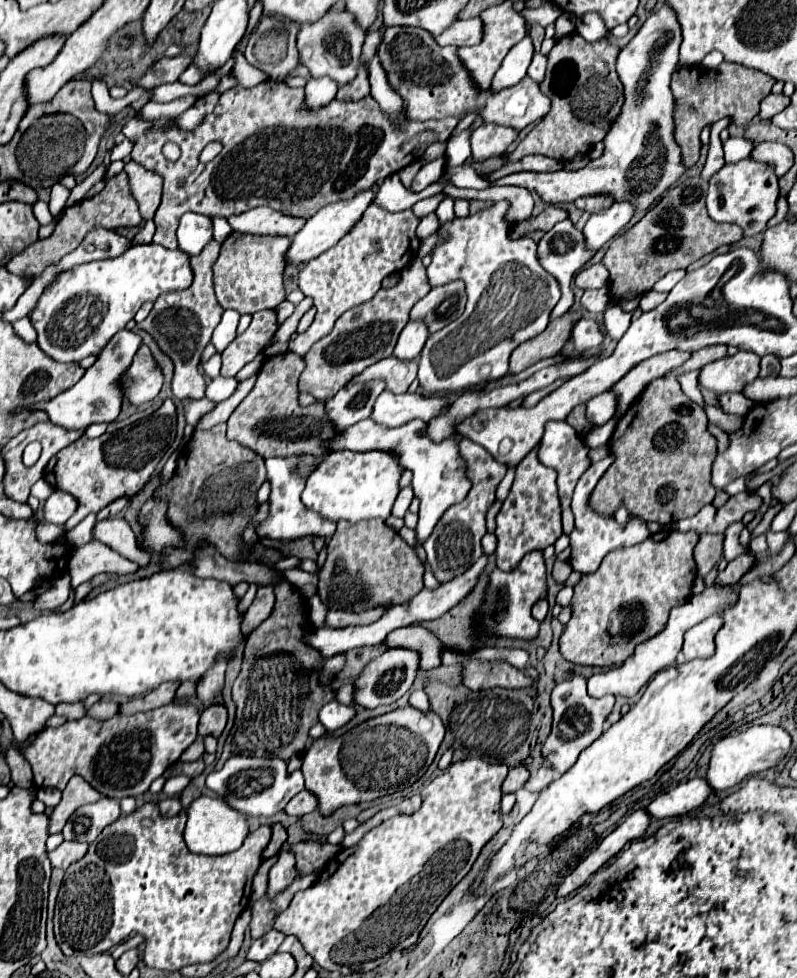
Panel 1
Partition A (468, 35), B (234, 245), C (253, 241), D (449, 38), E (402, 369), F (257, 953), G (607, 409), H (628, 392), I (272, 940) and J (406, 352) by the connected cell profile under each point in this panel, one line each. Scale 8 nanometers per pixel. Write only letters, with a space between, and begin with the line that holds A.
A D
B C
E
F I
G
H
J

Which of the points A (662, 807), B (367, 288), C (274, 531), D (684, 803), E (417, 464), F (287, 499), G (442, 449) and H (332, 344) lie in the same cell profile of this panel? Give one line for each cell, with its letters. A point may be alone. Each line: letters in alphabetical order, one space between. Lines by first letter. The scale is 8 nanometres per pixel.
A D
B
C F
E G
H

